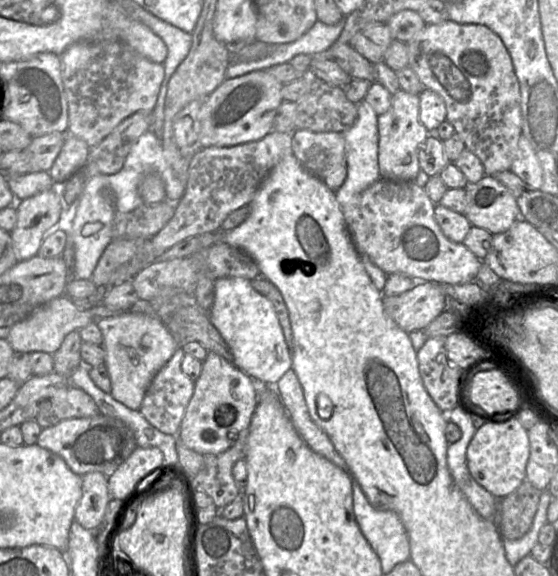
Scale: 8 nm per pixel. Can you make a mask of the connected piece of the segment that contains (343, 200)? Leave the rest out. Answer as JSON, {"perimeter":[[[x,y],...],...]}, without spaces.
{"perimeter":[[[364,100],[356,103],[356,105],[358,114],[355,123],[347,131],[342,132],[346,144],[347,176],[343,184],[335,191],[336,200],[341,210],[354,196],[360,194],[380,178],[378,166],[378,115]]]}

